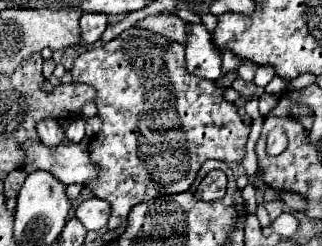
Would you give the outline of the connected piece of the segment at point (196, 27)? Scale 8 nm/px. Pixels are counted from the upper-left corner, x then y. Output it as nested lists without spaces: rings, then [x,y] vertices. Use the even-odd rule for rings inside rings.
[[[187,23],[185,27],[185,69],[201,79],[221,77],[221,55],[209,45],[209,31],[203,23]]]

